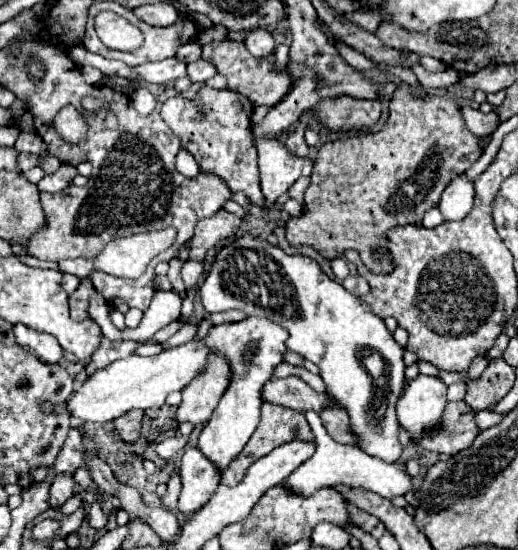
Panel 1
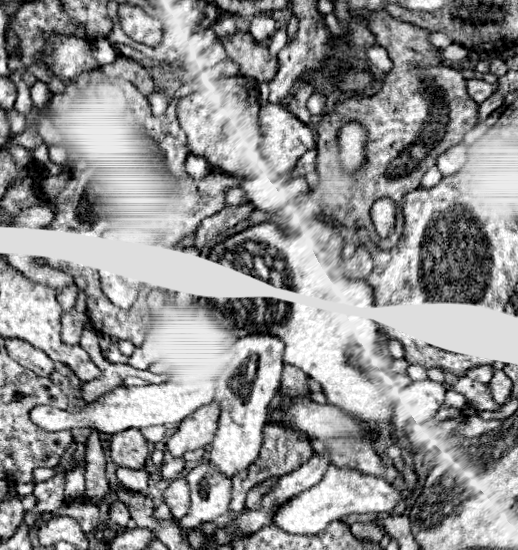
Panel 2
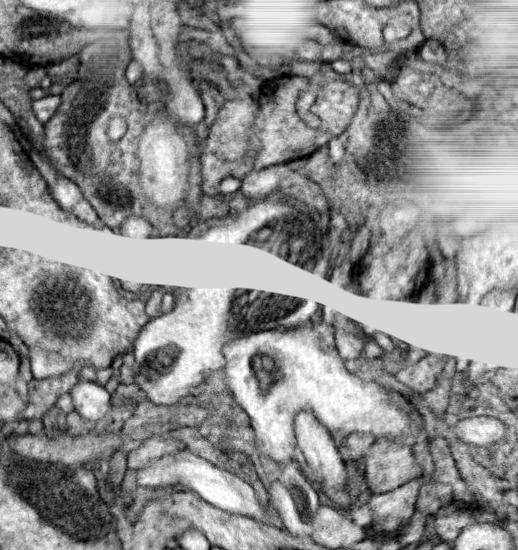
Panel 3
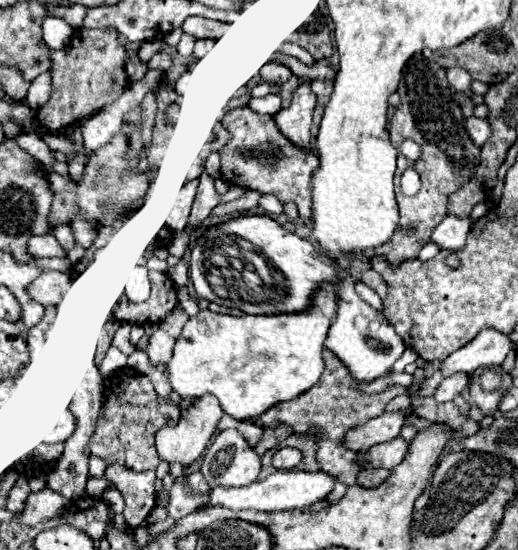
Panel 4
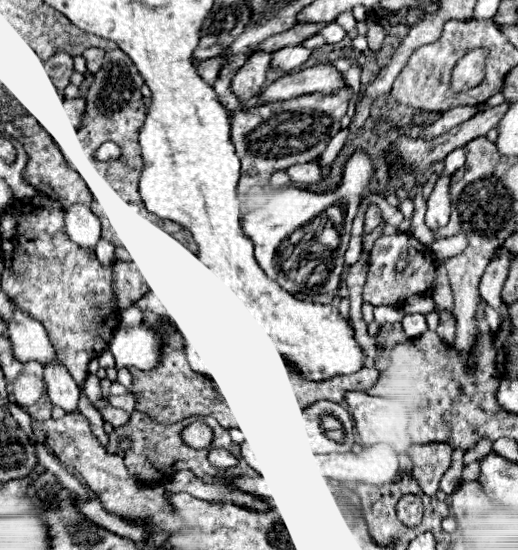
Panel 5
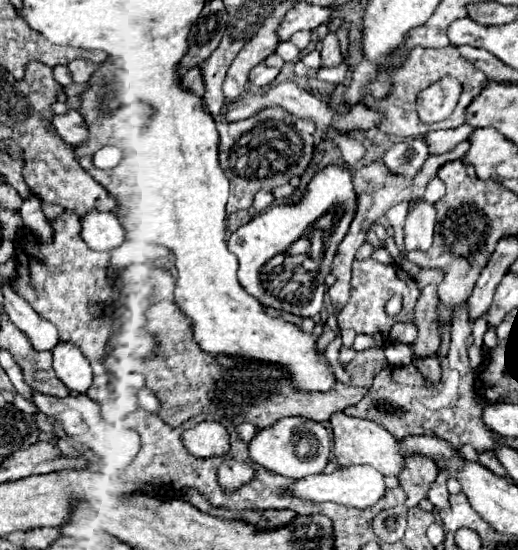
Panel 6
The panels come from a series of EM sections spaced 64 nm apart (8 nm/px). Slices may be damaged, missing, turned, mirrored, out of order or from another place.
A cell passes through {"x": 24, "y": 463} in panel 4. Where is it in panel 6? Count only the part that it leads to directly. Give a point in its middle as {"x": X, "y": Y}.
{"x": 502, "y": 380}

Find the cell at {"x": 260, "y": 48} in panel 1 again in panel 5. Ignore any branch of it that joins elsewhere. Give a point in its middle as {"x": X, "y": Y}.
{"x": 288, "y": 58}

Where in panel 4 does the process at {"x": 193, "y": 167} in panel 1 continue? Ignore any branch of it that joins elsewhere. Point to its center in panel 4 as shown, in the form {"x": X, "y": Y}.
{"x": 176, "y": 214}

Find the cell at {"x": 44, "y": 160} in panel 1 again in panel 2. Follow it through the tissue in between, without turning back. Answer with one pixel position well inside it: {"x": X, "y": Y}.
{"x": 58, "y": 154}

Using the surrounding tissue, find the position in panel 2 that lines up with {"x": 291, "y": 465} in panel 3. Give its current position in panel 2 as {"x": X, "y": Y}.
{"x": 217, "y": 456}

